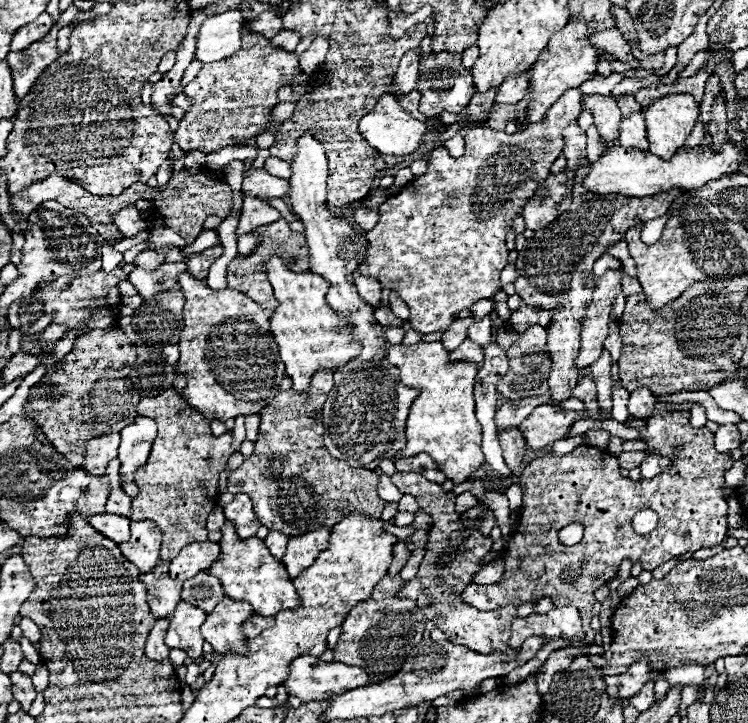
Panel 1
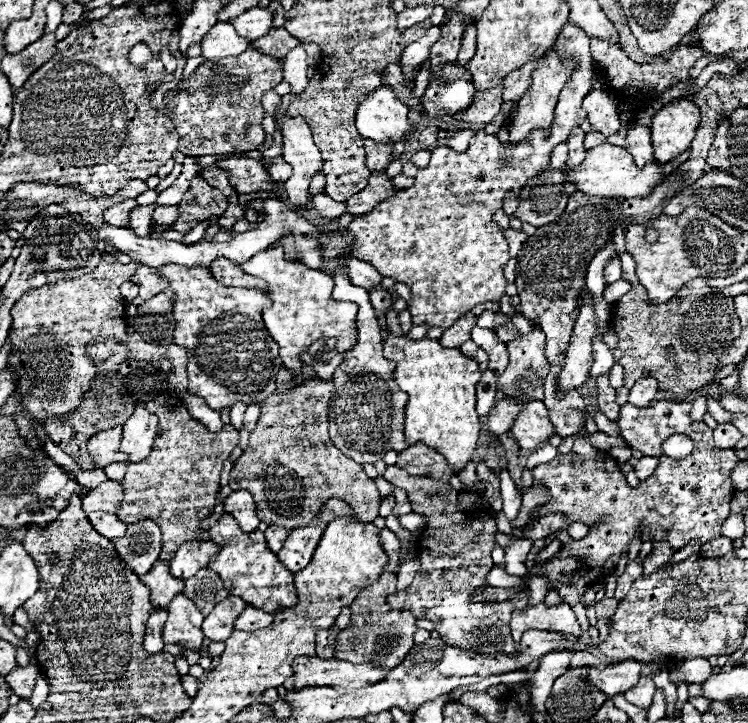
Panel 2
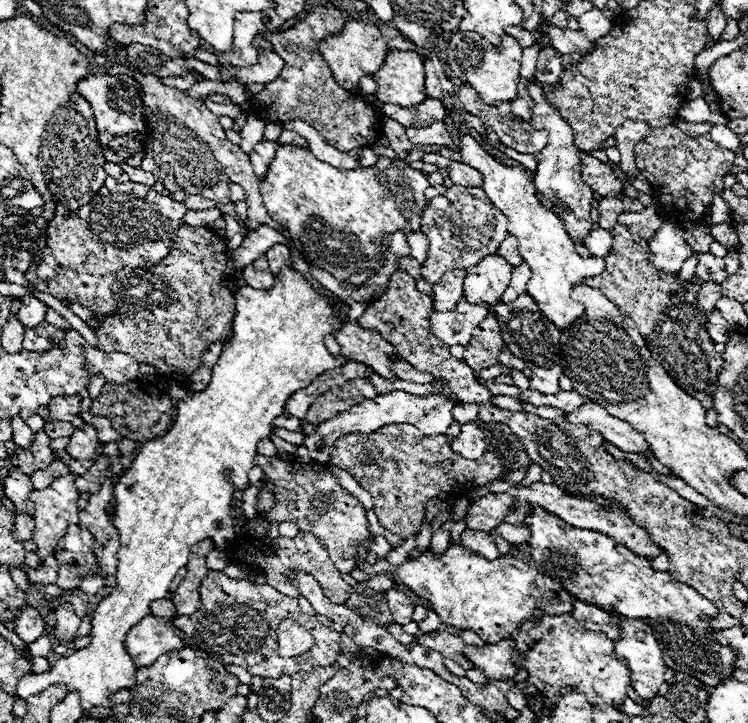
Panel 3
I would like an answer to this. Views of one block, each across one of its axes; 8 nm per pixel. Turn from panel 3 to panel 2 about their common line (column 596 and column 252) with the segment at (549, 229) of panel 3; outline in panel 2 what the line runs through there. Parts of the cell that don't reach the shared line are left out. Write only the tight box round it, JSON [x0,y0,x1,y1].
[242,246,358,384]

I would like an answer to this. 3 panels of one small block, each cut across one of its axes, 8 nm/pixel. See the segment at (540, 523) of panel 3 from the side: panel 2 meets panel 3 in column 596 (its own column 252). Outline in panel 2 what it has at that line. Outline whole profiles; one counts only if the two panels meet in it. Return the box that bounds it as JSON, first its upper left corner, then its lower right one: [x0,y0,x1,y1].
[208,514,298,614]

